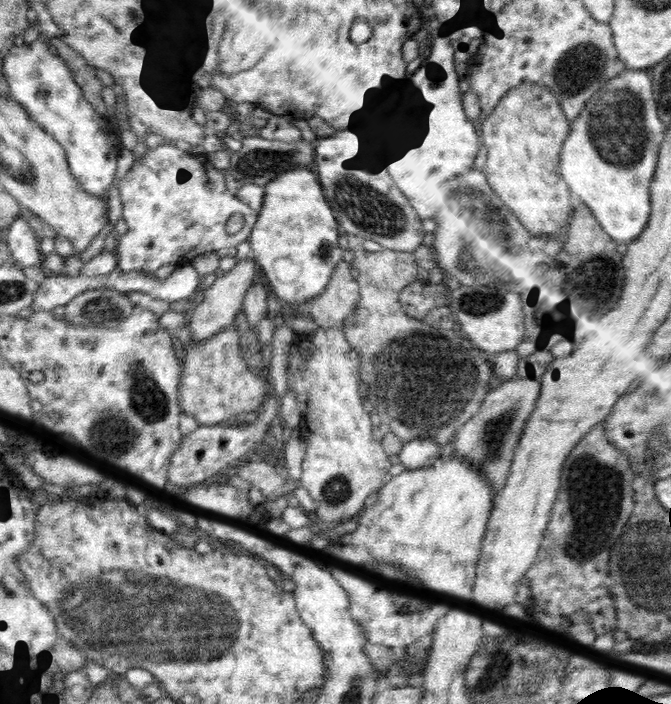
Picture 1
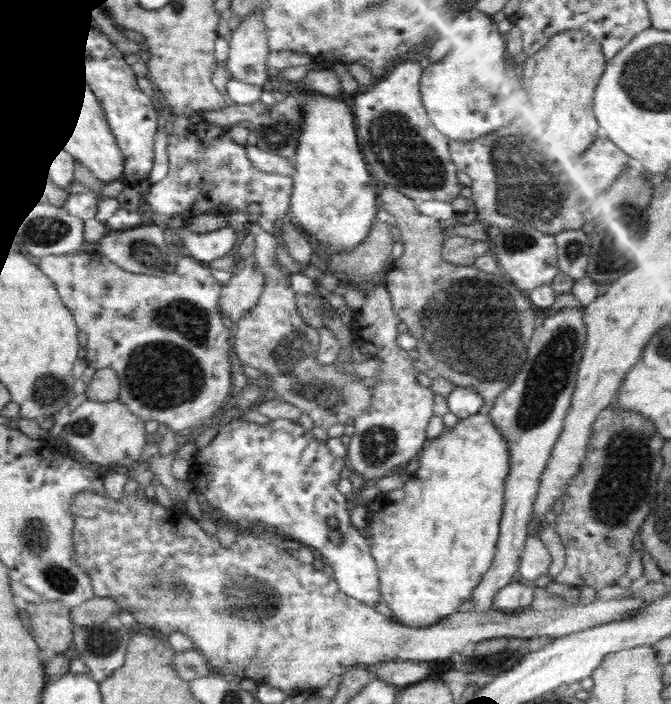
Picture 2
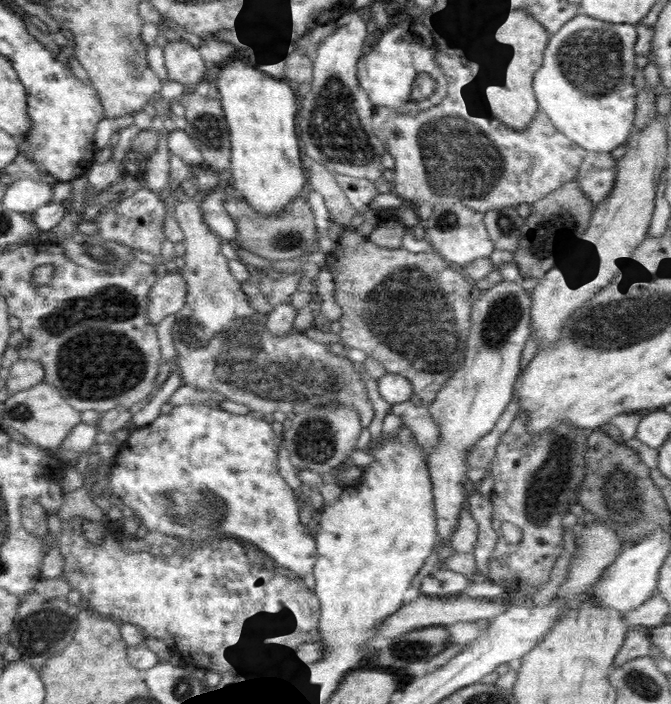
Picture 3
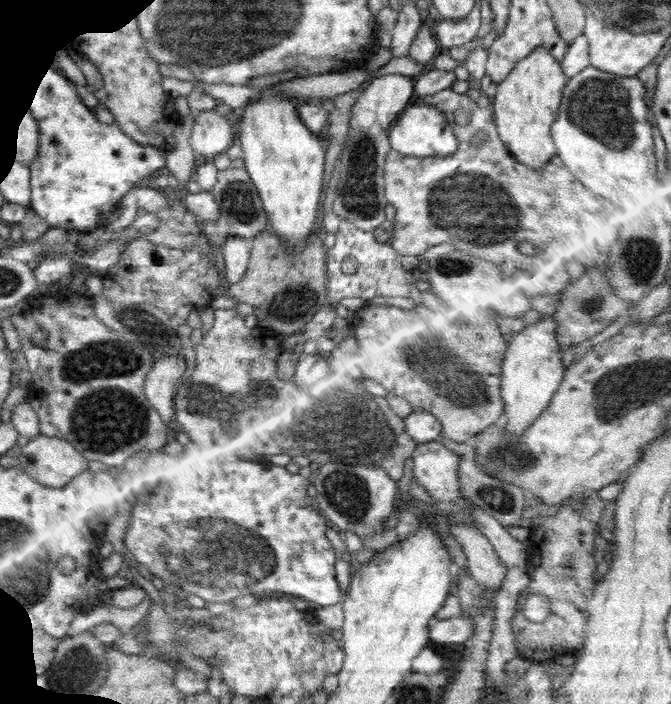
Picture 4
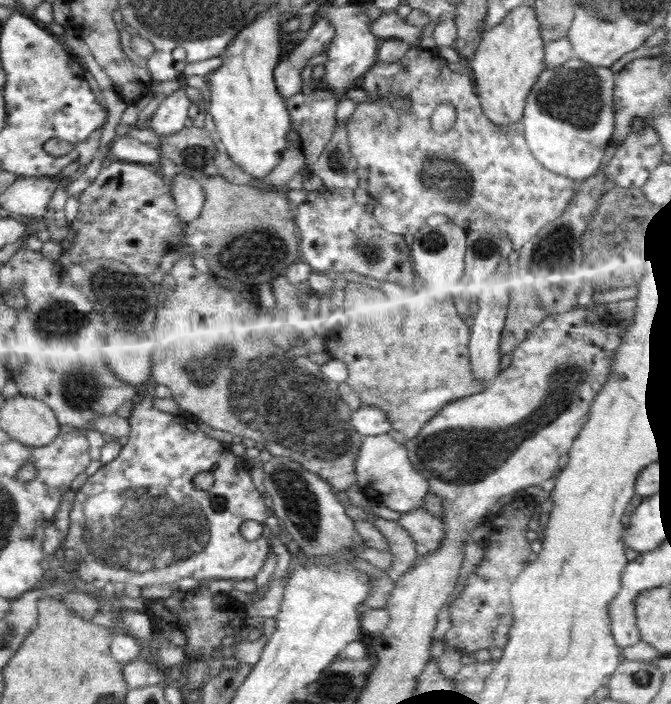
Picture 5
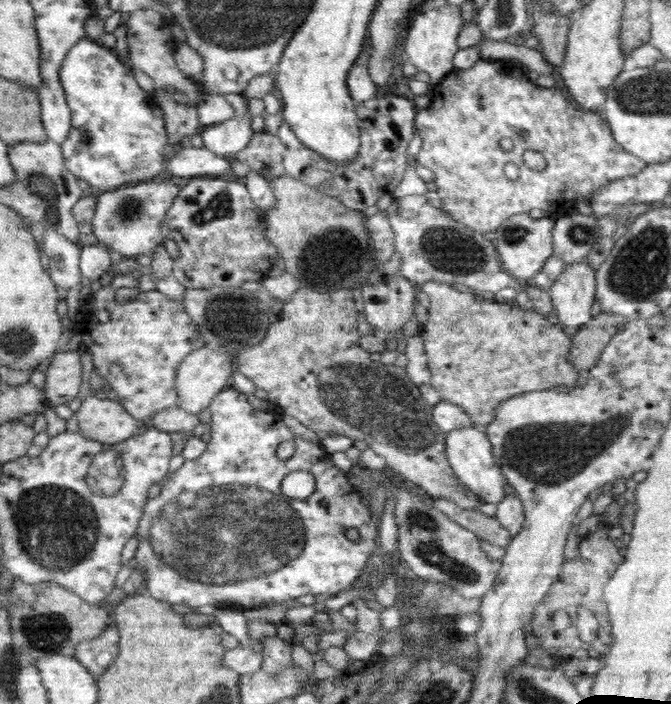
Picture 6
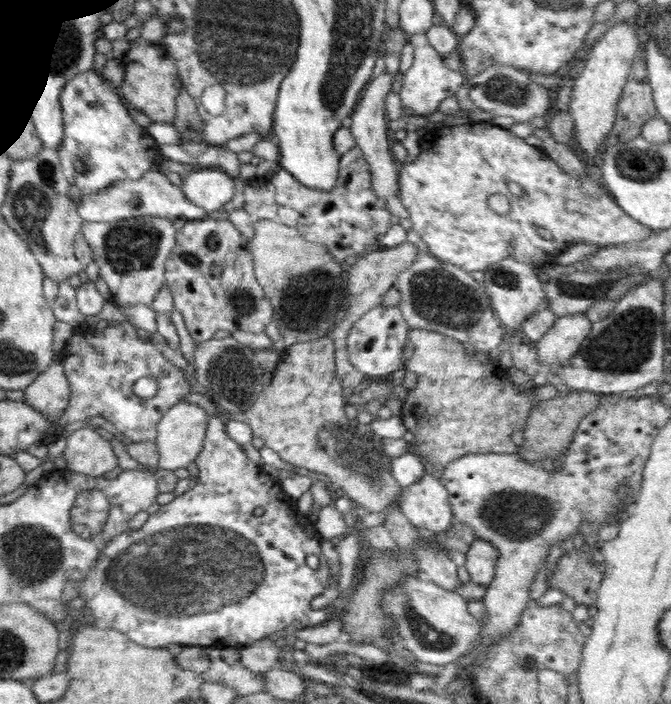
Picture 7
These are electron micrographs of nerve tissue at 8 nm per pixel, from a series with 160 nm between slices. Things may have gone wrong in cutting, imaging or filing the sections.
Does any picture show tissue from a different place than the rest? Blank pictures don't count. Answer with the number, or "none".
none

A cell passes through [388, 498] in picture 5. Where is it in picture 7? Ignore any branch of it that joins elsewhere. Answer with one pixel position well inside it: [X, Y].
[427, 505]

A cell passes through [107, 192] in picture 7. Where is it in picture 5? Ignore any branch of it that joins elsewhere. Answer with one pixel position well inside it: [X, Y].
[125, 148]

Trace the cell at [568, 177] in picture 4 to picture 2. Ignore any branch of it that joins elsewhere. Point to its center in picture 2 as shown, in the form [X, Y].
[517, 176]

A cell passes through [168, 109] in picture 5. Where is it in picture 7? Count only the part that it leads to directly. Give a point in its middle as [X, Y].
[208, 188]

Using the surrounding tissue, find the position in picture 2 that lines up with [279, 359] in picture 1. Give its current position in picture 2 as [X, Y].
[322, 320]

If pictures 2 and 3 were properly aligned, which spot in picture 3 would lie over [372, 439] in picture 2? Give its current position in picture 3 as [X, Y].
[308, 426]

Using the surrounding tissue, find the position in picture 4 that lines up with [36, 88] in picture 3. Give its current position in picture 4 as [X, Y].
[63, 140]

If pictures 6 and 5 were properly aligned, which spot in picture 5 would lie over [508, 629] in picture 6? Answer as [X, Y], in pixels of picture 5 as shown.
[408, 630]

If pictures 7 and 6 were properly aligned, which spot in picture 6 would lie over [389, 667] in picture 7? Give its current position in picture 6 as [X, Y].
[431, 614]

